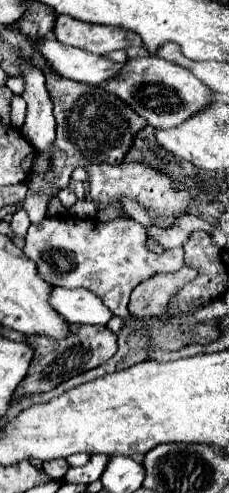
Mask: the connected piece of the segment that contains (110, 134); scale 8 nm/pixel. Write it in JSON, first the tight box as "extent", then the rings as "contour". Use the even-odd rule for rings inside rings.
{"extent":[28,71,146,191],"contour":[[[46,71],[46,89],[54,103],[56,117],[56,139],[54,147],[58,147],[58,155],[52,159],[52,171],[44,175],[30,175],[28,187],[32,191],[58,191],[68,185],[70,175],[76,167],[88,163],[122,163],[124,155],[134,143],[138,131],[146,127],[146,119],[142,119],[134,109],[126,107],[122,99],[116,99],[104,89],[86,87],[78,81],[58,77],[54,71]]]}

